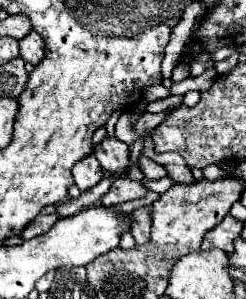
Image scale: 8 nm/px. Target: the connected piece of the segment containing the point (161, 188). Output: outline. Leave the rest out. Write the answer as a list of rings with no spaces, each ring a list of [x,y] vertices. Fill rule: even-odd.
[[[162,177],[162,179],[144,179],[144,183],[142,183],[146,189],[150,189],[150,191],[156,191],[156,193],[166,193],[172,185],[174,185],[174,181],[172,179],[168,179],[168,177]]]

